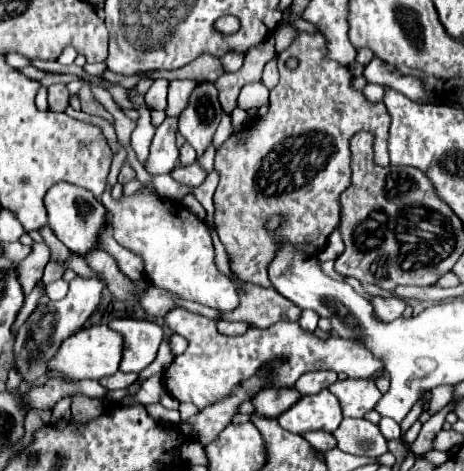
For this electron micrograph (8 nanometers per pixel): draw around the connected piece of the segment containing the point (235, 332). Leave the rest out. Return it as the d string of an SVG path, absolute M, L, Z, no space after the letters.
M218 321L217 329L221 334L227 336L240 336L247 331L248 324L246 322L227 322Z

